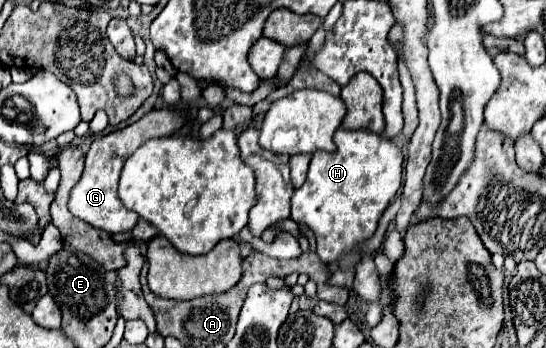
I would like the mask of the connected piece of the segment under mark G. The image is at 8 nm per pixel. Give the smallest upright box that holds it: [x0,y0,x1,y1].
[69,109,185,233]

